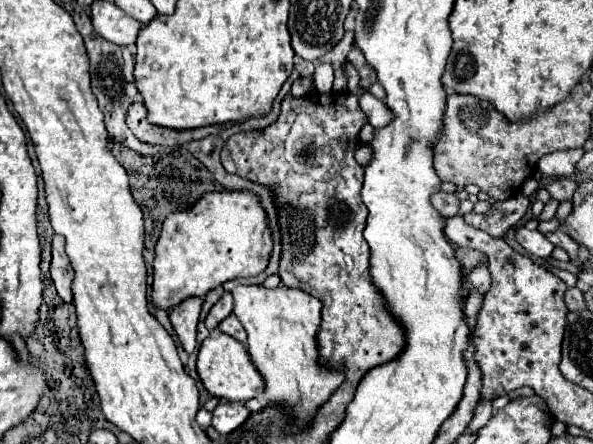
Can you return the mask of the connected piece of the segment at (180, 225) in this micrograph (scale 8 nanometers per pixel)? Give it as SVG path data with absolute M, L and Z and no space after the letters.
M249 190L209 192L199 198L193 208L173 212L165 218L155 246L151 300L157 308L171 310L175 306L169 312L169 318L187 354L191 354L197 346L195 336L203 298L183 300L187 296L205 296L225 280L239 276L247 278L263 272L269 264L271 252L273 234L267 224L267 212L261 198Z

